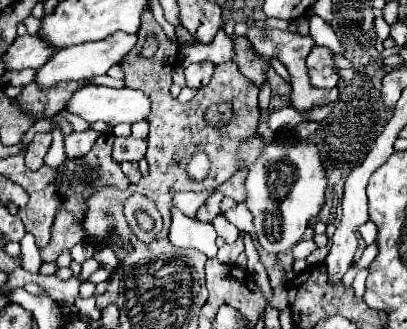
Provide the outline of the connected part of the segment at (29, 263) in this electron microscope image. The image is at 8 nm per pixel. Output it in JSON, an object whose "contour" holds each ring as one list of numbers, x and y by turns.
{"contour":[[29,232,21,238,21,260,23,260,23,268,31,272,39,272,41,256,39,256,39,248,35,246,35,238]]}

